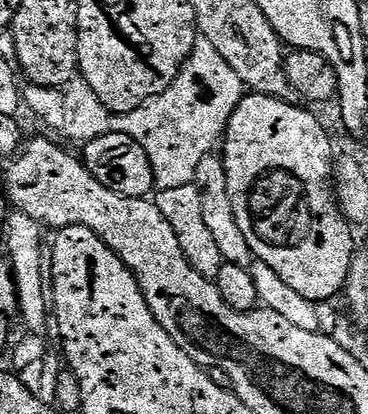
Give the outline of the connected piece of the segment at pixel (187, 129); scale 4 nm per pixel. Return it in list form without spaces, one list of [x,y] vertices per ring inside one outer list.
[[[197,34],[192,55],[185,59],[175,80],[163,92],[146,98],[138,108],[119,114],[114,129],[132,136],[145,150],[157,190],[188,185],[204,157],[217,148],[227,114],[235,108],[241,89],[234,69],[205,36]]]

